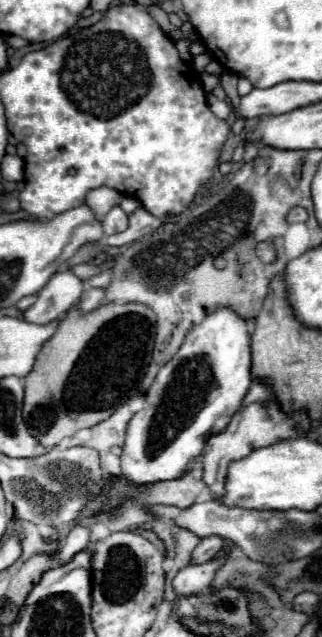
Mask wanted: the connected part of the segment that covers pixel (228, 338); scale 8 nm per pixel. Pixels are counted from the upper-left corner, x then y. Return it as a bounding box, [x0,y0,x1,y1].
[120,307,252,487]

